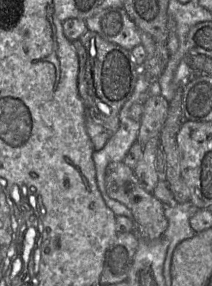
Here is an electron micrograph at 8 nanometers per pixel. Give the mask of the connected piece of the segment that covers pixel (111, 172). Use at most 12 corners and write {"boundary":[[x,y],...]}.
{"boundary":[[123,161],[106,168],[110,198],[132,212],[138,241],[168,227],[164,204]]}

